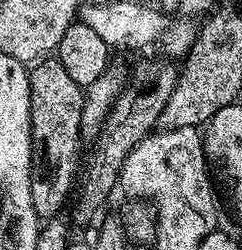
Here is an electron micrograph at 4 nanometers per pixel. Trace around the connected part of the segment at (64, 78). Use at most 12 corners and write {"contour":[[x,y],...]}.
{"contour":[[32,65],[31,191],[58,218],[77,186],[84,87]]}

